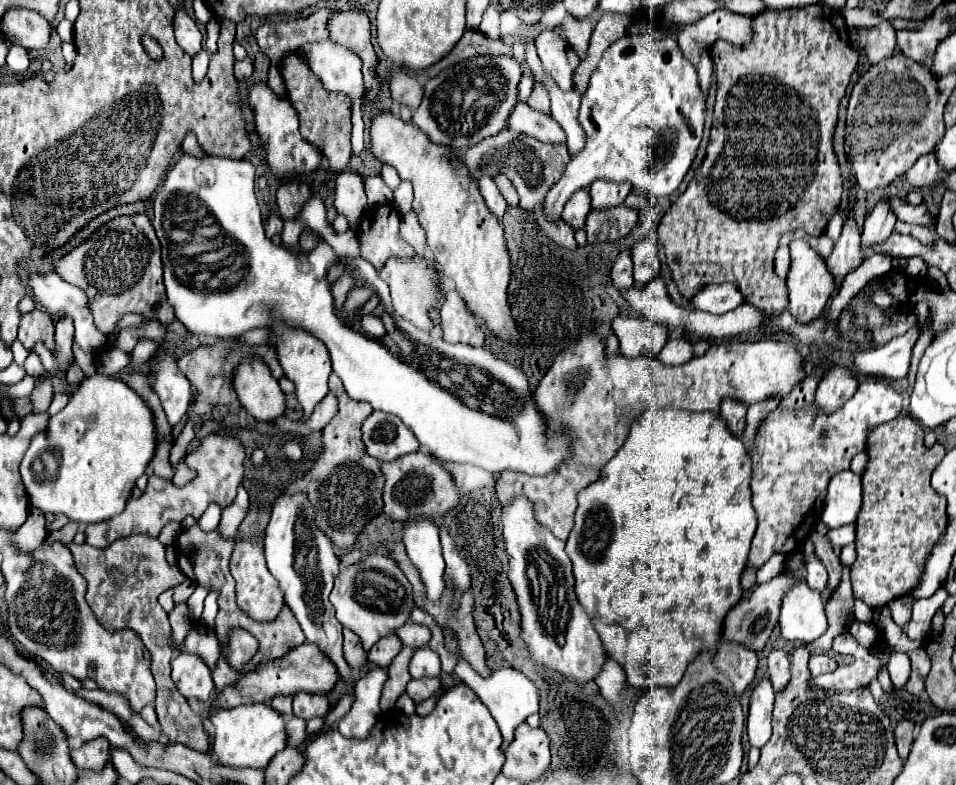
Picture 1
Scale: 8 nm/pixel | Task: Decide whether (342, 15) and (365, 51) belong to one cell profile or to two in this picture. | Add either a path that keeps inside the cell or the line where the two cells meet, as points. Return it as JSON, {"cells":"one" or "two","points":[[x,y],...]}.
{"cells":"one","points":[[358,29]]}

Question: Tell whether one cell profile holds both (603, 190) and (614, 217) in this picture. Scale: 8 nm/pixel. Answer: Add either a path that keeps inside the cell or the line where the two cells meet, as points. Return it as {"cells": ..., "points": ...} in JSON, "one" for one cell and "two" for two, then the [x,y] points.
{"cells":"two","points":[[592,209],[608,210],[609,208],[614,208],[617,206],[621,206],[621,204],[624,204]]}

